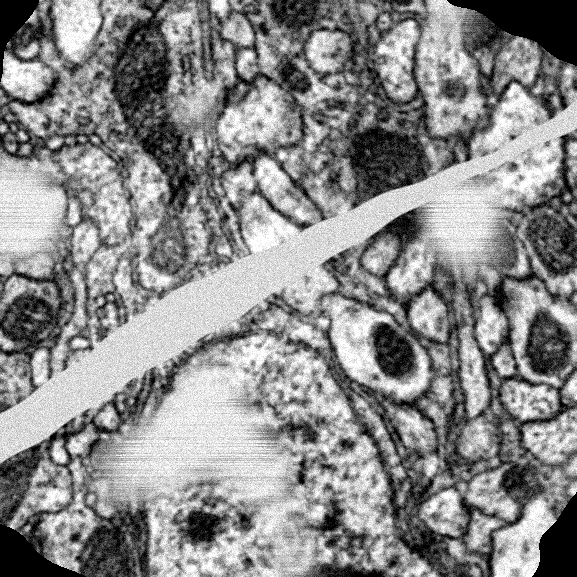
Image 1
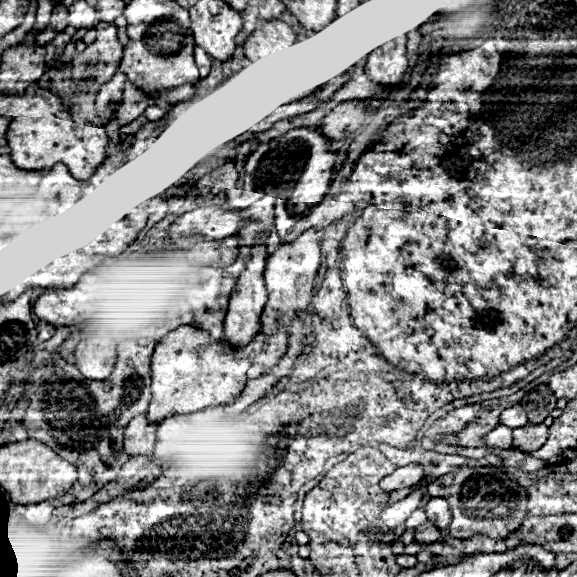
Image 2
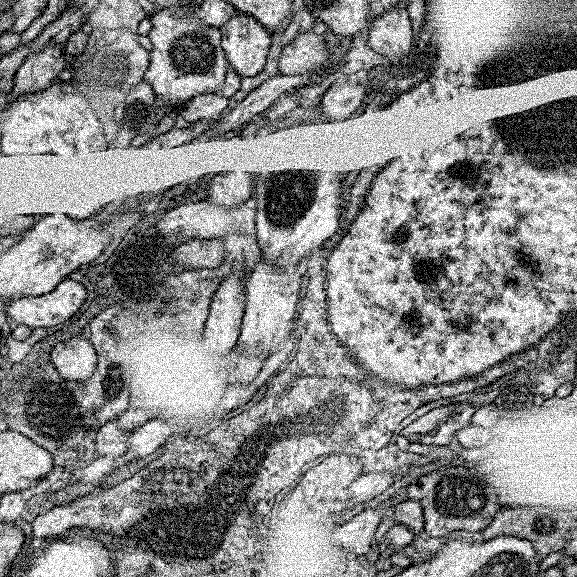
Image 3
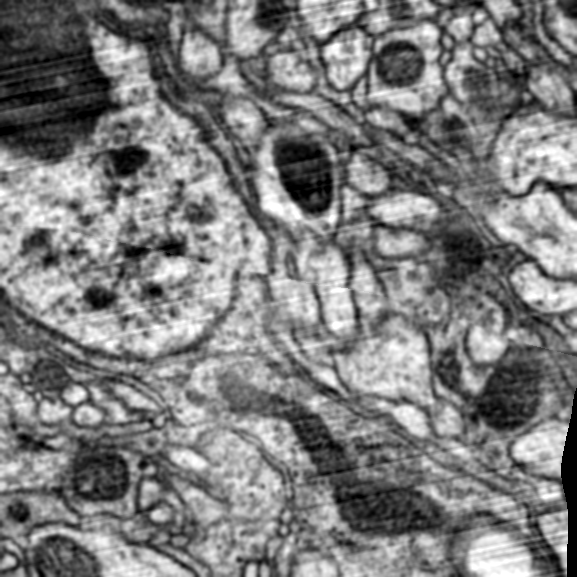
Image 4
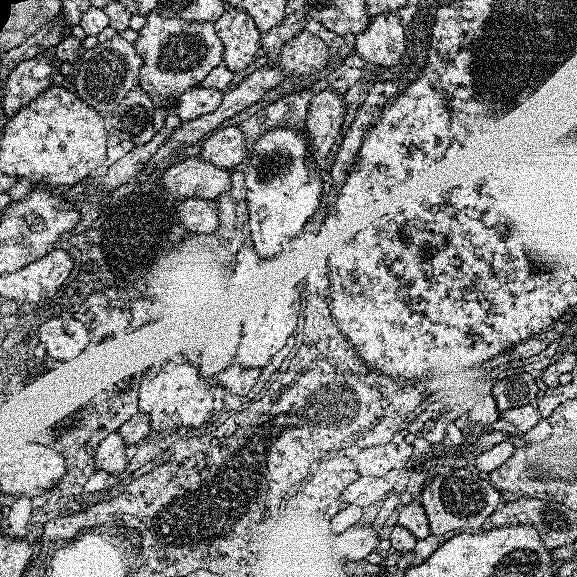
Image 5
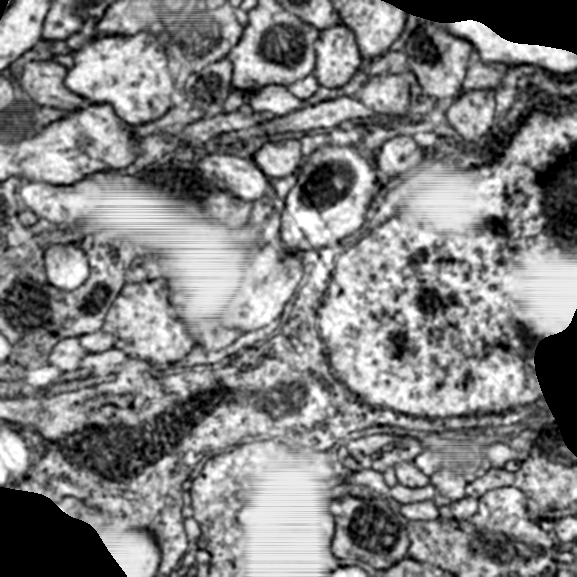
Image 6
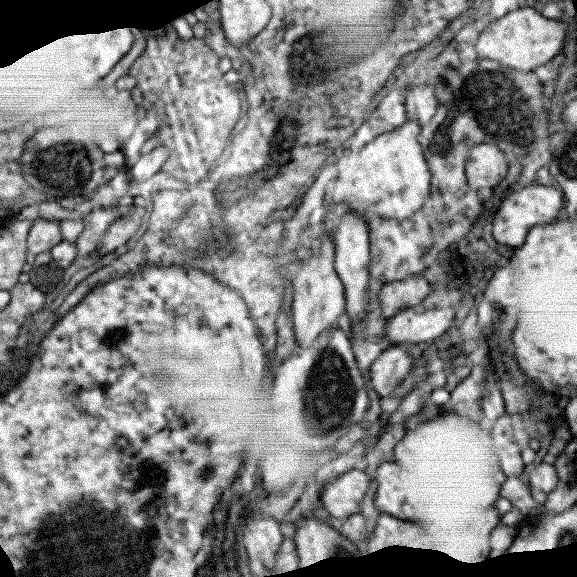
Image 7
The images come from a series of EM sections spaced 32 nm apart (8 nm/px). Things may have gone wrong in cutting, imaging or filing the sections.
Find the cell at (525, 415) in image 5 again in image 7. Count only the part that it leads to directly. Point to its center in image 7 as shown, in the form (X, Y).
(44, 233)

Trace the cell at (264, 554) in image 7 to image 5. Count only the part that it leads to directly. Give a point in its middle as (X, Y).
(384, 42)

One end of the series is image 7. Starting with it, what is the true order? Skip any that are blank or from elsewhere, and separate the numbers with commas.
7, 2, 4, 3, 6, 1, 5

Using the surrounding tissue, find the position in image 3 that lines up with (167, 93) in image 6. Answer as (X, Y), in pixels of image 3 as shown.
(101, 130)

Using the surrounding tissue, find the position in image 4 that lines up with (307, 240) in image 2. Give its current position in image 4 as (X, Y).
(305, 236)

